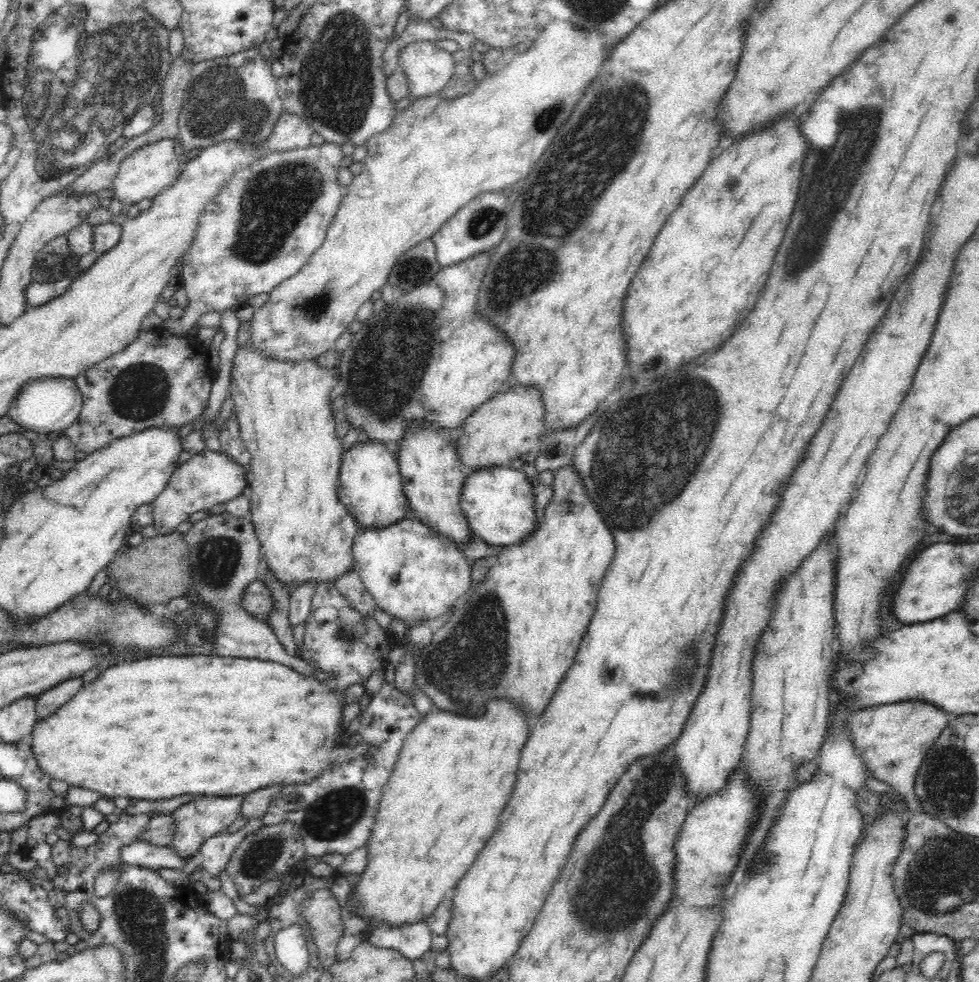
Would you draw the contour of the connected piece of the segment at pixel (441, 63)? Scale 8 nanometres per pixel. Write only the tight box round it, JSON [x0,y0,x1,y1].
[397,39,455,100]

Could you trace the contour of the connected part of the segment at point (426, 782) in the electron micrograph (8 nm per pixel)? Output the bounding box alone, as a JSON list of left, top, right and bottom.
[355,698,528,928]

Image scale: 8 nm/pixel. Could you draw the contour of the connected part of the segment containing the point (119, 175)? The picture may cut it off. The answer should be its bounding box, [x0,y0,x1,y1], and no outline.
[112,139,182,208]

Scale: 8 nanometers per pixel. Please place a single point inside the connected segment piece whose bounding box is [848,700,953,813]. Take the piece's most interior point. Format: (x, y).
(893, 739)

